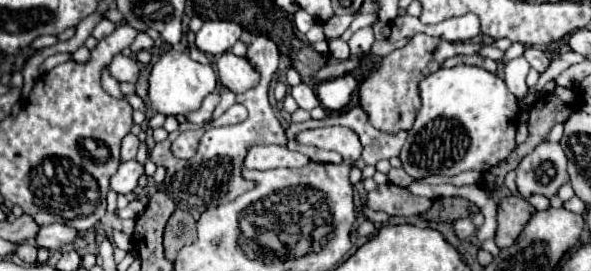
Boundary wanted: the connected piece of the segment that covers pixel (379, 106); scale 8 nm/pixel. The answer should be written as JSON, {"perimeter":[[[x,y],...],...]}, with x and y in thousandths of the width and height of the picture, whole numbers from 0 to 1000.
{"perimeter":[[[709,122],[685,173],[668,181],[665,196],[648,210],[645,240],[611,306],[607,387],[618,402],[635,476],[648,491],[672,491],[679,476],[692,483],[712,402],[709,299],[736,269],[753,218],[770,210],[777,196],[810,196],[810,181],[814,181],[814,159],[760,159],[753,144]]]}

